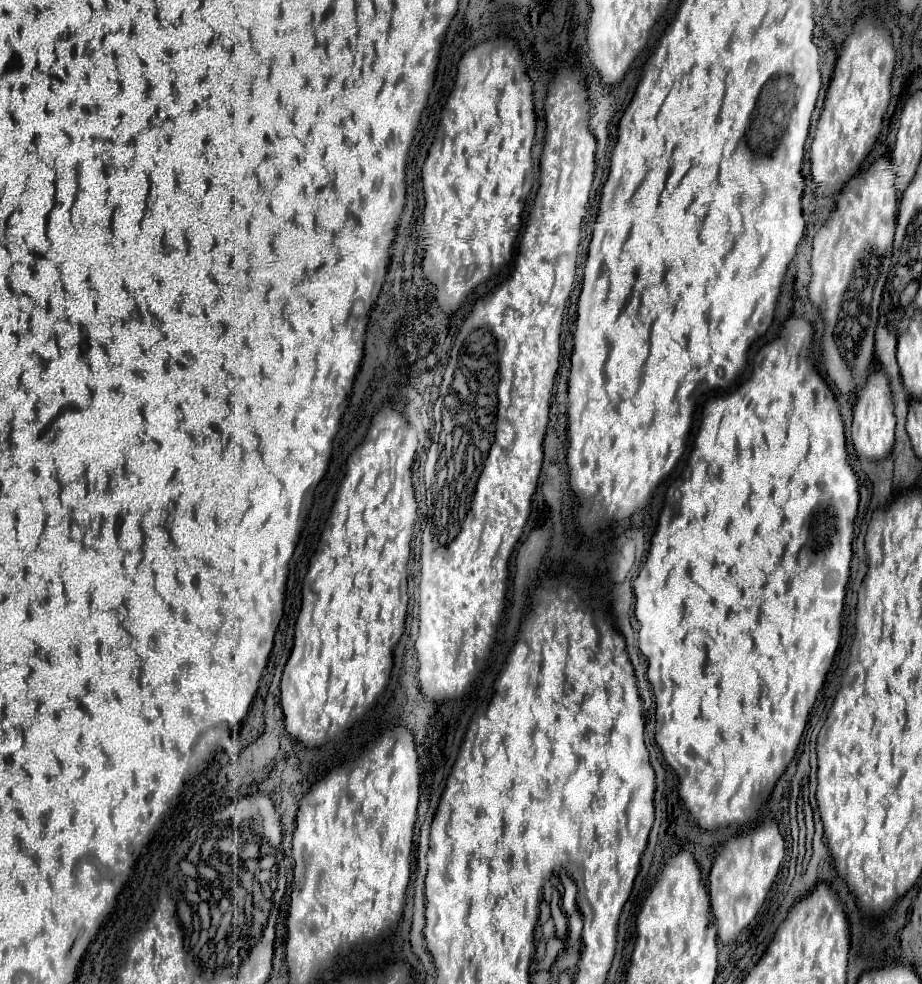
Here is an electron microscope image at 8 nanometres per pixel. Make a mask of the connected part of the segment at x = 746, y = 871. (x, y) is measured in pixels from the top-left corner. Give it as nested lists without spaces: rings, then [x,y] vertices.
[[[764,819],[752,833],[734,837],[724,843],[722,851],[714,859],[708,885],[712,915],[718,929],[718,939],[722,943],[732,943],[756,917],[778,875],[782,859],[784,837],[780,835],[778,825],[772,819]]]

